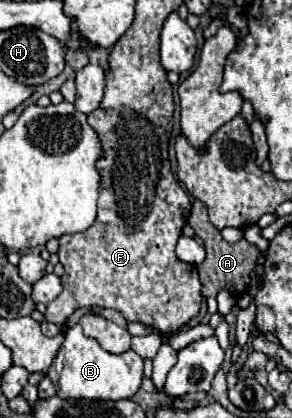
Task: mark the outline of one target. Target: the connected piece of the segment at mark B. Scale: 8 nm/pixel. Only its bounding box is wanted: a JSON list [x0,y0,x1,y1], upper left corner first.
[55,325,143,401]

